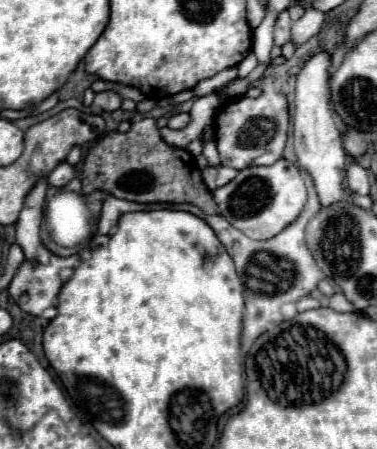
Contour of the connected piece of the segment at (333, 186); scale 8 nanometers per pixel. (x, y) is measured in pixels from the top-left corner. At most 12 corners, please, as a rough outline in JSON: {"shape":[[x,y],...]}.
{"shape":[[327,53],[297,75],[295,155],[323,207],[345,197],[347,155]]}

